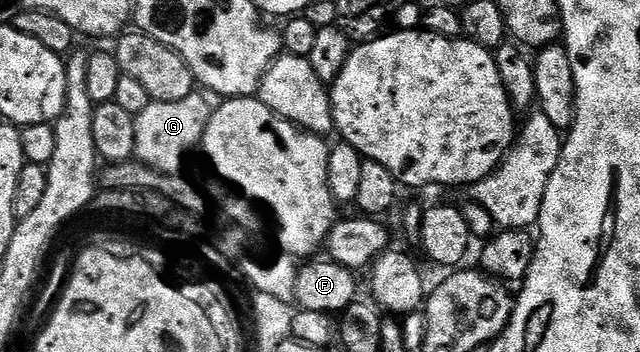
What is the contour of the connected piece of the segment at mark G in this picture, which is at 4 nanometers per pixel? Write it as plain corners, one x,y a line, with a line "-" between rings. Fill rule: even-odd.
201,92
189,93
184,99
176,99
176,103
151,101
144,111
140,111
134,119
136,129
136,147
134,157
149,169
161,173
181,174
190,157
190,152
197,150
202,144
202,135
210,121
212,105
209,105

